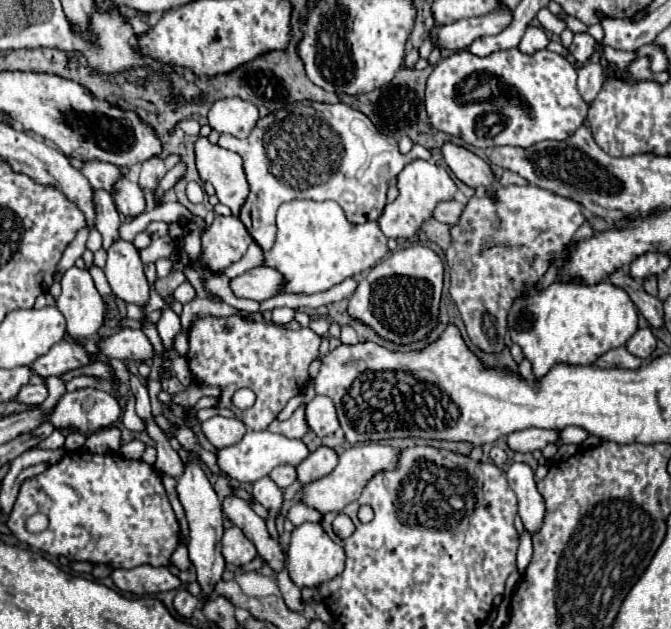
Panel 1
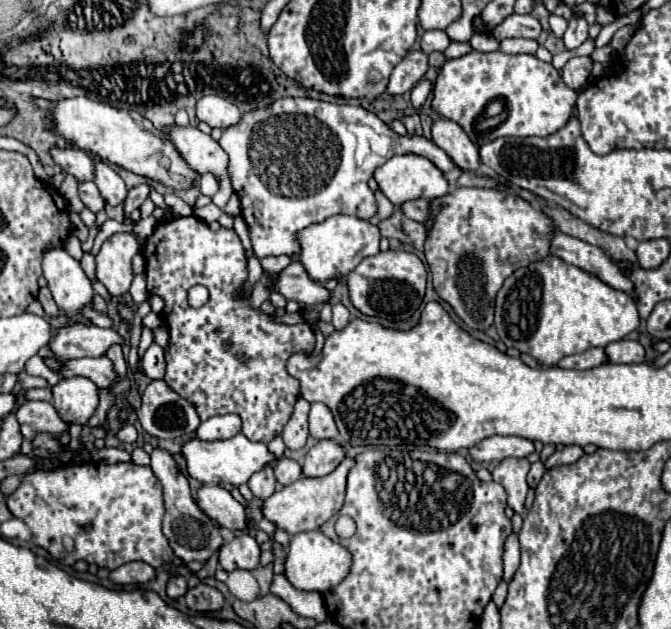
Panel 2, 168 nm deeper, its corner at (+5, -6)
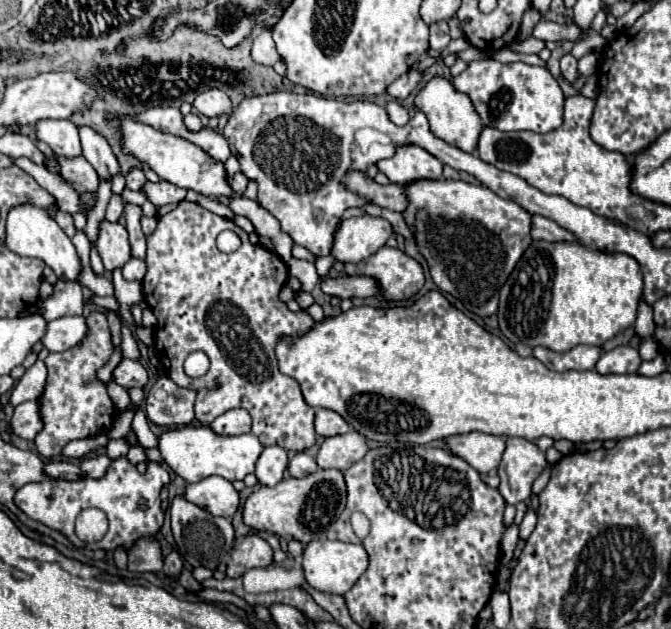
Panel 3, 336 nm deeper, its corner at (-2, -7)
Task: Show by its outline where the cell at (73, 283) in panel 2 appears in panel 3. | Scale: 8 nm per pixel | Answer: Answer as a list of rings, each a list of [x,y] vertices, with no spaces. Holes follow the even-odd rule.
[[[23,202],[15,208],[11,208],[11,212],[7,216],[5,244],[9,250],[13,250],[19,256],[41,258],[49,268],[53,268],[57,278],[77,280],[77,276],[81,272],[81,262],[79,262],[79,256],[75,252],[75,246],[71,244],[71,238],[59,228],[55,218],[45,208],[33,206],[31,202]]]

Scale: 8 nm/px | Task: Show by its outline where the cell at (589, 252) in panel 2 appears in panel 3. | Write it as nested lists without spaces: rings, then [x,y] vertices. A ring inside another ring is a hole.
[[[533,214],[531,216],[531,238],[535,240],[547,240],[547,242],[559,242],[559,240],[577,240],[573,238],[573,234],[569,234],[567,230],[561,230],[561,226],[557,226],[553,220]]]

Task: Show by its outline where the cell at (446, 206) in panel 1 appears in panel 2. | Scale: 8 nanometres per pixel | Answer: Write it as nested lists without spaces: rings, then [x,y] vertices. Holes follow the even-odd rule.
[[[418,199],[418,201],[408,201],[406,205],[402,205],[402,211],[406,217],[418,221],[418,223],[426,223],[432,217],[432,209],[430,209],[430,201],[426,199]]]

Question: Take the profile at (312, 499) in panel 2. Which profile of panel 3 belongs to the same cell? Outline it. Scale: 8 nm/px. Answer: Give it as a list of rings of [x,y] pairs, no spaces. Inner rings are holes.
[[[317,470],[305,478],[285,478],[277,486],[261,486],[251,492],[243,504],[243,522],[261,532],[273,532],[281,538],[293,538],[301,544],[325,538],[325,532],[337,522],[345,508],[345,480],[339,470]]]

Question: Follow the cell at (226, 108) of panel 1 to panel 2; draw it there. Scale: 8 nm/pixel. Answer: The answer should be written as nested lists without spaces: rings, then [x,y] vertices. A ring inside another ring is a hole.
[[[206,95],[196,103],[196,117],[204,123],[208,123],[210,127],[218,127],[218,129],[228,129],[232,125],[236,125],[242,117],[240,109],[230,103],[224,97],[218,95]]]

